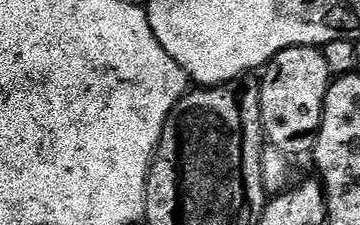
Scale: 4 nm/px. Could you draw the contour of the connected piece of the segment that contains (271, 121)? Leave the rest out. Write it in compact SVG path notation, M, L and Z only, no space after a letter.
M290 45L267 62L261 73L259 90L263 135L270 145L288 155L310 154L314 150L315 135L323 118L325 95L332 80L329 63L325 63L325 55L319 47Z

